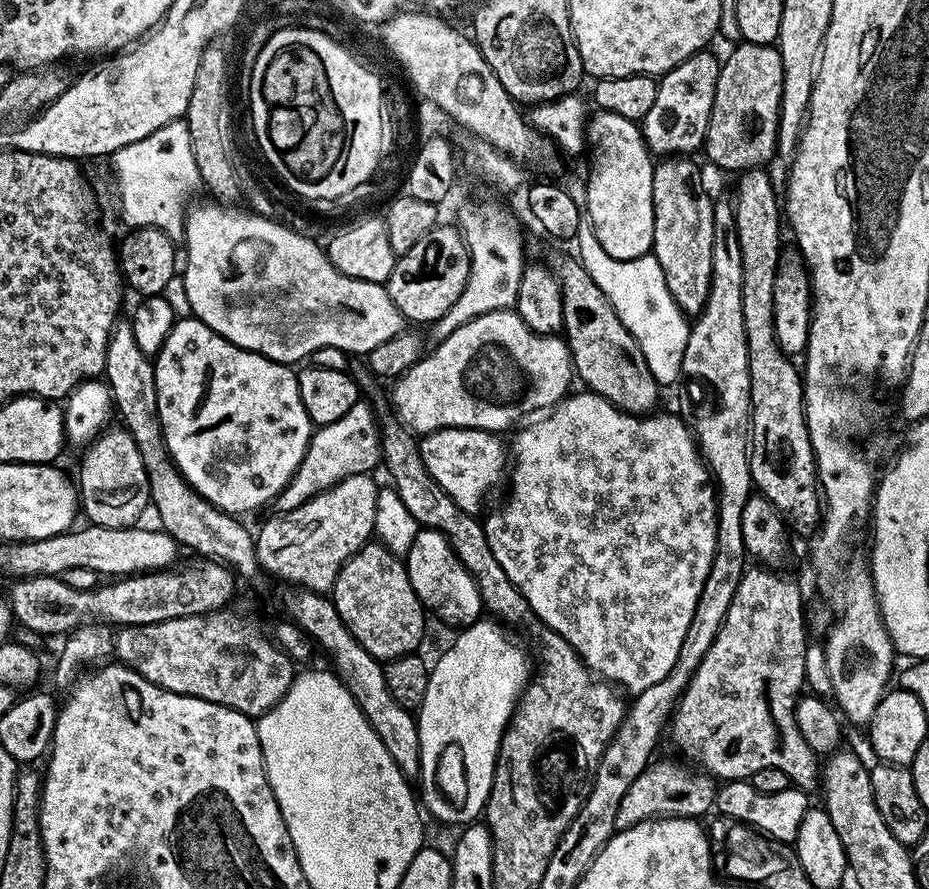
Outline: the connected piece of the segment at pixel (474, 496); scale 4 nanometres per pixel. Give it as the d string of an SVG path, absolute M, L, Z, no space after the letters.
M440 428L429 432L419 441L418 447L426 462L426 470L454 498L462 510L479 513L480 503L491 488L504 480L504 467L509 467L510 456L504 453L504 444L499 435L484 432L481 428Z

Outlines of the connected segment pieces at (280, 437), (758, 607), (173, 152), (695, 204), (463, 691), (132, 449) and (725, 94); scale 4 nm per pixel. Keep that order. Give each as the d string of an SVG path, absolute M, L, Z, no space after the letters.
M195 318L173 323L154 363L164 445L186 483L214 507L237 518L271 505L298 470L314 431L298 394L297 373L289 365L232 344Z
M768 566L752 567L745 571L744 577L738 582L738 591L734 593L734 602L730 602L730 610L726 610L726 618L718 630L718 638L714 638L710 650L706 650L706 658L702 658L698 670L692 675L686 690L680 695L680 702L676 705L676 711L673 712L670 721L670 736L672 732L673 742L689 756L689 758L687 757L689 761L697 760L697 762L692 762L715 777L717 781L751 781L752 776L758 774L758 770L762 770L766 766L774 766L776 769L782 770L782 774L786 774L786 778L795 787L802 788L805 792L812 794L815 793L815 788L817 791L818 785L821 783L822 764L818 759L818 753L810 747L806 738L802 738L802 730L798 730L798 722L796 721L796 702L805 687L804 667L806 666L806 650L810 643L810 636L806 631L806 603L804 604L804 596L800 593L799 586L790 577L779 576L776 573L779 571Z
M181 118L154 130L154 134L142 138L142 142L122 146L122 150L112 153L110 163L116 171L116 188L120 191L120 208L127 227L157 228L171 240L179 241L184 234L188 199L202 188L187 119Z
M677 154L661 159L653 170L654 228L651 255L658 258L666 286L684 315L695 318L706 306L712 281L712 255L716 241L714 200L704 189L695 159Z
M481 618L469 624L464 632L431 665L426 686L426 698L422 698L418 709L420 726L420 775L418 796L423 807L436 820L444 824L467 826L485 811L492 779L496 769L496 755L504 737L508 721L520 695L530 683L528 656L503 632L495 619Z
M123 426L105 427L83 449L84 461L80 464L78 479L78 504L88 515L88 524L107 528L135 528L141 523L140 515L150 508L150 486L142 454L131 432Z
M747 42L737 45L728 57L723 57L718 86L714 90L714 106L710 110L710 126L706 130L702 149L703 155L708 155L710 163L733 174L767 165L767 160L776 156L776 135L782 100L782 58L779 47Z

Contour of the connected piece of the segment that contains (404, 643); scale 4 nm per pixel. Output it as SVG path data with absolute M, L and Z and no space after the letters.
M368 542L349 557L333 582L330 599L350 634L354 634L362 650L366 650L366 654L370 654L375 660L387 662L399 656L413 655L419 649L416 647L424 640L426 609L421 604L418 594L414 594L414 586L410 586L407 563L382 543Z

